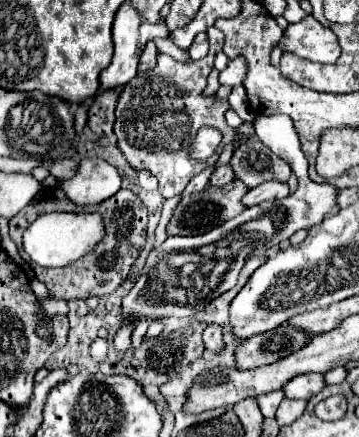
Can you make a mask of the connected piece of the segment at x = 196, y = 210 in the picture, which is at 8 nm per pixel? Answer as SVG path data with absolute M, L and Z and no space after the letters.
M236 180L236 182L230 182L230 186L206 186L202 192L194 192L194 194L188 194L180 200L180 204L176 206L168 226L166 226L166 234L168 236L174 236L174 234L180 234L180 236L196 236L196 234L204 234L206 230L212 230L214 226L220 226L222 222L238 216L244 206L240 202L240 198L246 194L246 184Z

